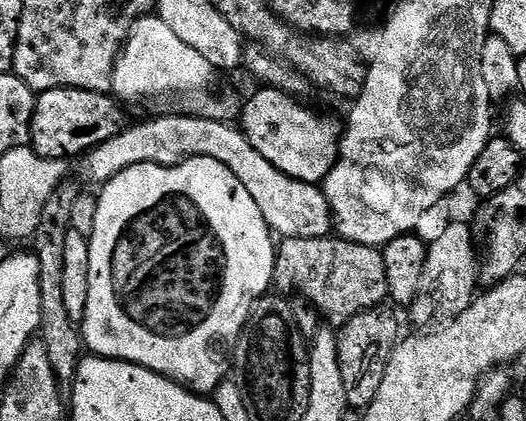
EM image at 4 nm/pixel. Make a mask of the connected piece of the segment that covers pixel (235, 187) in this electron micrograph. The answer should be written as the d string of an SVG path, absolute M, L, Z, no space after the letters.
M187 157L184 160L177 162L172 166L164 166L162 164L158 164L156 162L149 162L150 160L141 160L136 164L130 164L126 167L125 170L120 171L114 178L110 178L110 180L104 183L103 188L105 191L101 194L101 199L97 202L97 211L93 214L93 234L90 233L88 235L89 239L89 247L91 248L91 272L89 273L89 291L87 292L87 306L85 317L83 321L80 323L79 329L83 335L83 342L86 347L89 346L94 355L98 358L115 358L119 362L134 362L137 366L146 366L148 370L153 370L157 374L161 374L165 378L171 378L174 382L181 383L182 386L202 395L208 395L210 392L213 392L218 385L220 385L222 379L226 377L227 374L227 359L231 354L231 347L235 341L234 335L229 334L204 334L201 330L188 330L185 327L185 314L181 310L177 310L177 302L197 302L197 306L202 310L203 313L209 314L209 318L213 322L222 322L223 325L226 326L227 329L233 330L232 332L240 332L241 329L245 327L245 325L250 321L249 319L249 309L252 311L254 309L255 303L259 296L264 295L266 293L265 290L268 286L272 287L274 285L273 280L273 266L277 263L277 251L275 249L275 238L271 233L270 226L265 223L263 218L263 213L259 210L257 204L255 204L255 199L251 197L250 192L247 192L246 188L243 188L243 184L239 182L235 175L232 174L219 160L213 158L205 158L205 157Z

